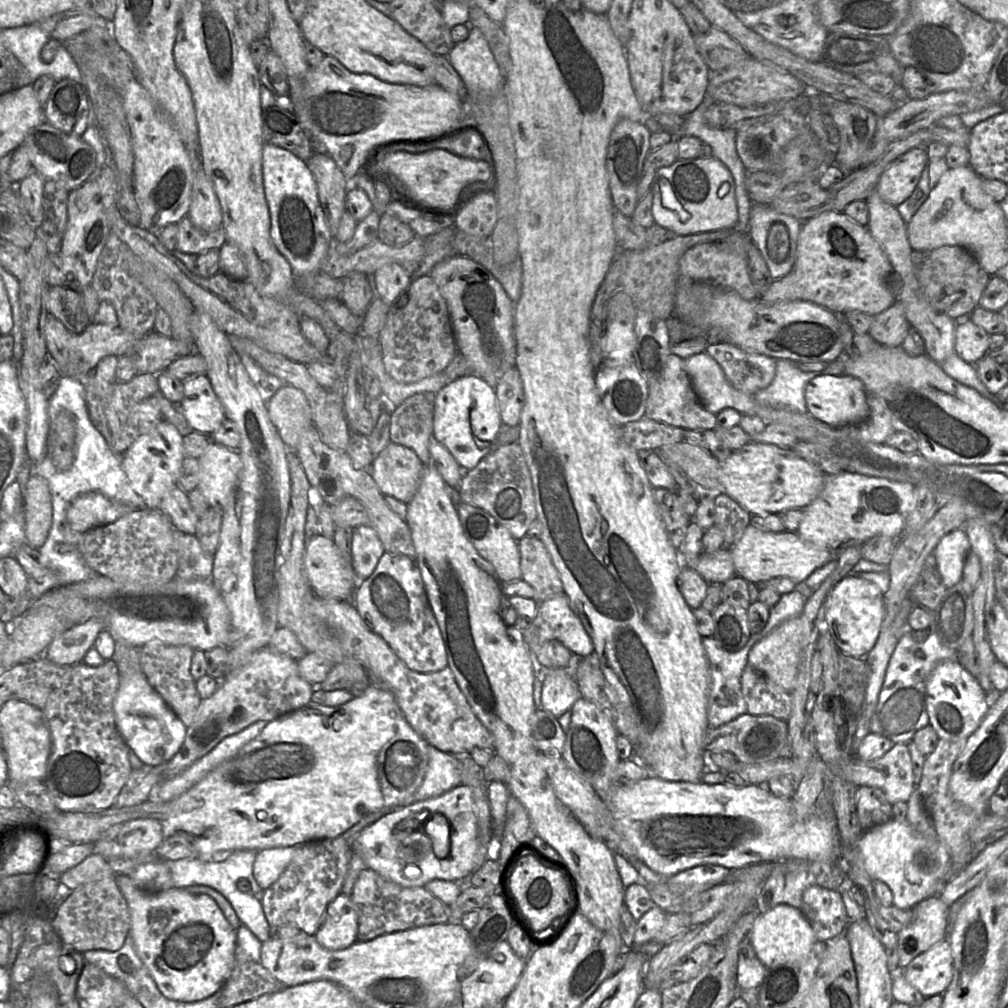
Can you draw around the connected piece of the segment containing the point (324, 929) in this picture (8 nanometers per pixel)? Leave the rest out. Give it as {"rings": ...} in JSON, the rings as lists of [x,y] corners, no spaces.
{"rings":[[[339,894],[327,906],[324,921],[315,933],[317,942],[328,950],[340,950],[357,941],[358,915],[349,895]]]}

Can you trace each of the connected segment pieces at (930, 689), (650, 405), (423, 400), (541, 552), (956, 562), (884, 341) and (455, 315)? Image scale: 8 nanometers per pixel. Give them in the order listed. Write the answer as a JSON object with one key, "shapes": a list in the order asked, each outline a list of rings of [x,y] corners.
{"shapes":[[[[959,661],[939,663],[927,679],[926,688],[929,724],[940,739],[967,740],[979,727],[991,706],[979,681]]],[[[669,354],[663,380],[648,386],[646,417],[682,429],[714,430],[717,427],[717,417],[702,405],[685,369],[684,359]]],[[[418,393],[393,409],[391,415],[391,443],[413,450],[424,466],[431,463],[429,443],[433,436],[435,400],[435,393]]],[[[526,536],[517,542],[521,556],[521,579],[534,588],[536,601],[564,594],[559,572],[541,539]]],[[[955,529],[944,535],[934,549],[939,571],[947,588],[962,580],[970,541],[964,529]]],[[[895,302],[889,309],[874,316],[869,336],[881,346],[900,347],[910,330],[902,303]]],[[[448,257],[437,263],[429,275],[447,303],[457,351],[470,362],[473,375],[496,387],[504,374],[516,366],[514,303],[487,269],[468,257]]]]}

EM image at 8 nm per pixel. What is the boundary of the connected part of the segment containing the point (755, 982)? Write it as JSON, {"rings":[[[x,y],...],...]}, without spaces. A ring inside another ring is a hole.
{"rings":[[[751,943],[739,949],[737,985],[739,989],[759,988],[764,980],[767,967],[757,957]]]}

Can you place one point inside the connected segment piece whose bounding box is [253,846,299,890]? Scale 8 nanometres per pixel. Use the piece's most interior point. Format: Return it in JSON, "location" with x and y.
{"location":[269,864]}

